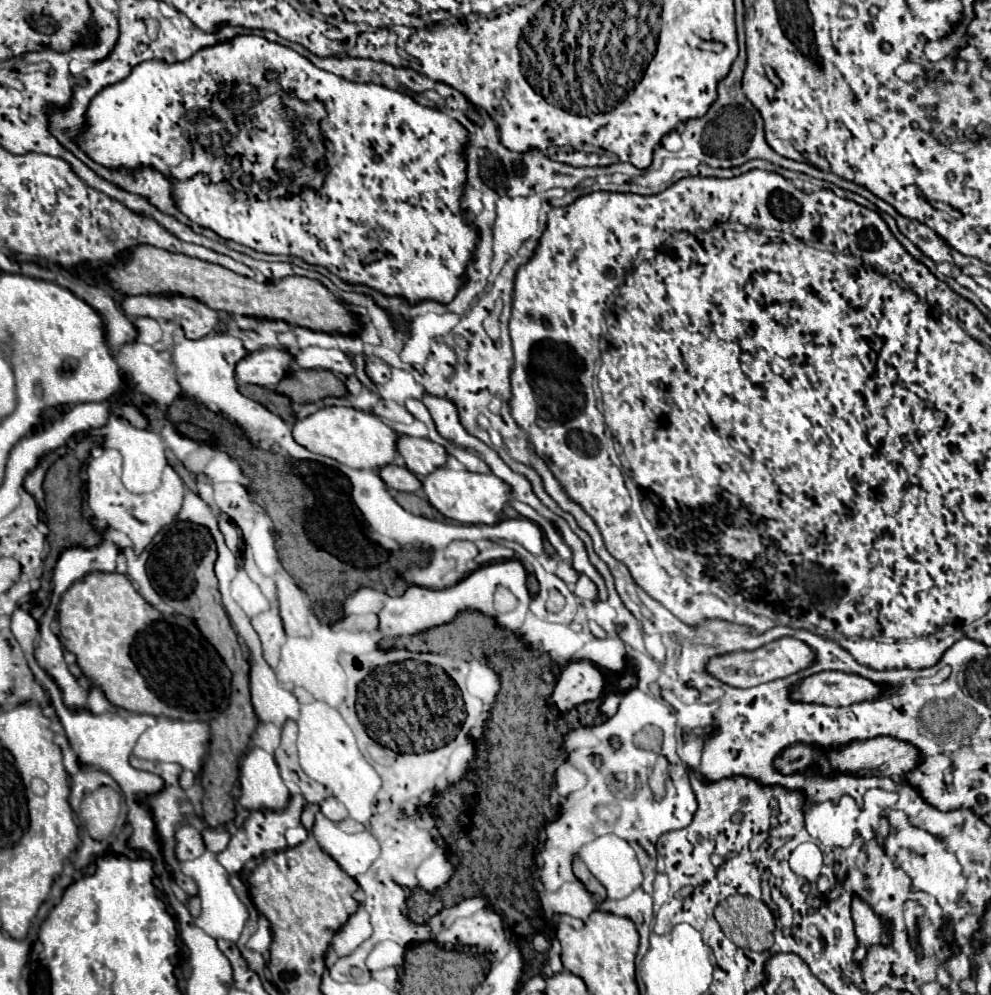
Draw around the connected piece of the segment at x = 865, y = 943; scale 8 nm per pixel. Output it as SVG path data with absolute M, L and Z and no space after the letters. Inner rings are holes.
M854 897L852 903L852 917L856 923L856 937L858 937L858 949L854 951L854 959L862 961L866 955L866 949L874 943L888 945L888 931L884 929L884 923L874 915L874 911L864 903L862 899Z

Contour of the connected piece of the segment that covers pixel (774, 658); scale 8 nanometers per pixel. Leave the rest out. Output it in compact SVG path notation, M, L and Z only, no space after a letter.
M782 637L768 645L758 647L754 651L732 651L726 655L710 657L710 661L706 663L706 671L730 687L744 689L744 687L754 687L754 685L768 683L768 681L774 681L780 677L788 677L796 671L806 669L812 663L814 663L814 651L808 645L804 645L802 641L792 639L792 637Z

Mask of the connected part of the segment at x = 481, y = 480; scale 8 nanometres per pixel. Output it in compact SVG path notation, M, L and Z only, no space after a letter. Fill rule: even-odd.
M440 467L426 477L420 477L420 481L422 481L422 491L424 491L428 503L434 509L438 509L444 517L454 519L458 523L492 525L492 523L500 521L500 513L510 501L510 487L504 481L500 481L498 477L494 477L492 473L478 475L478 473L470 473L470 471L452 471L452 469Z

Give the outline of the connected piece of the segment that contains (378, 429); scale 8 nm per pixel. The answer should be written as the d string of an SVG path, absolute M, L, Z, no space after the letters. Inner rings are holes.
M322 407L304 419L296 419L296 423L292 425L292 435L294 441L306 447L308 451L336 459L338 463L354 469L374 471L384 465L390 465L398 457L398 435L376 415L366 415L352 407Z

